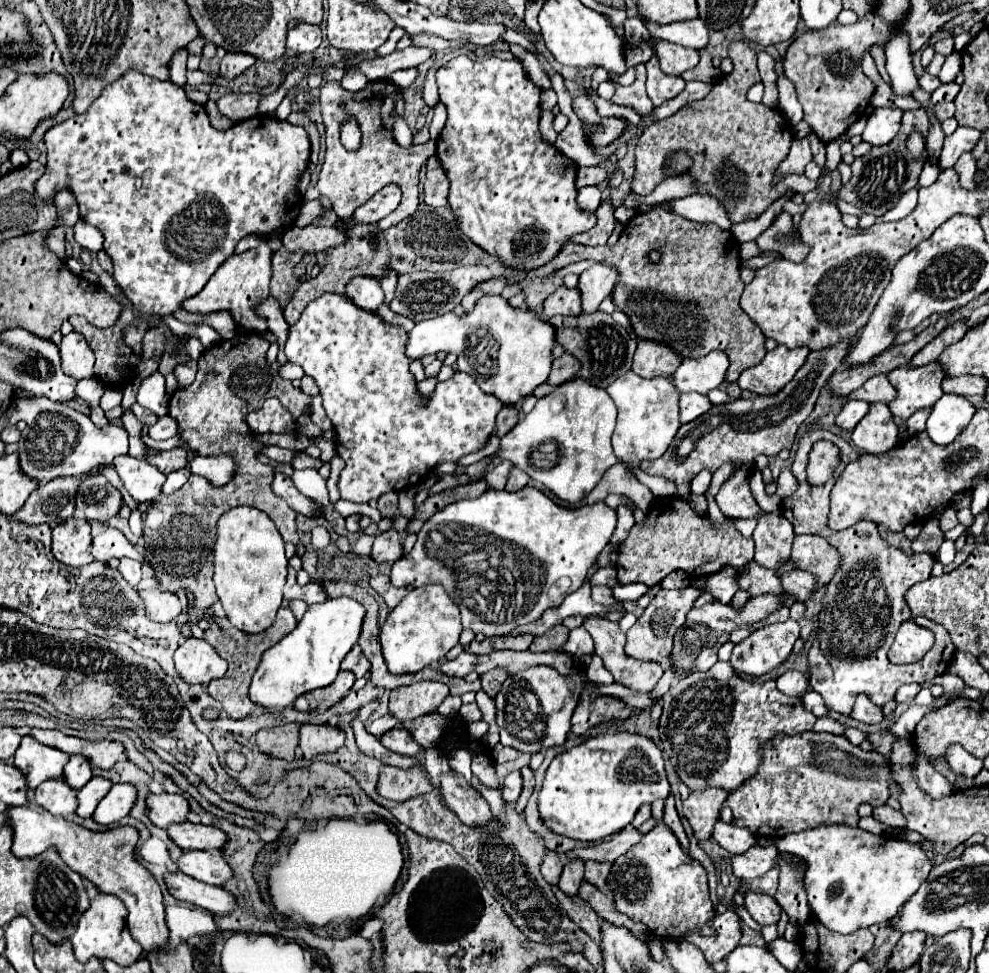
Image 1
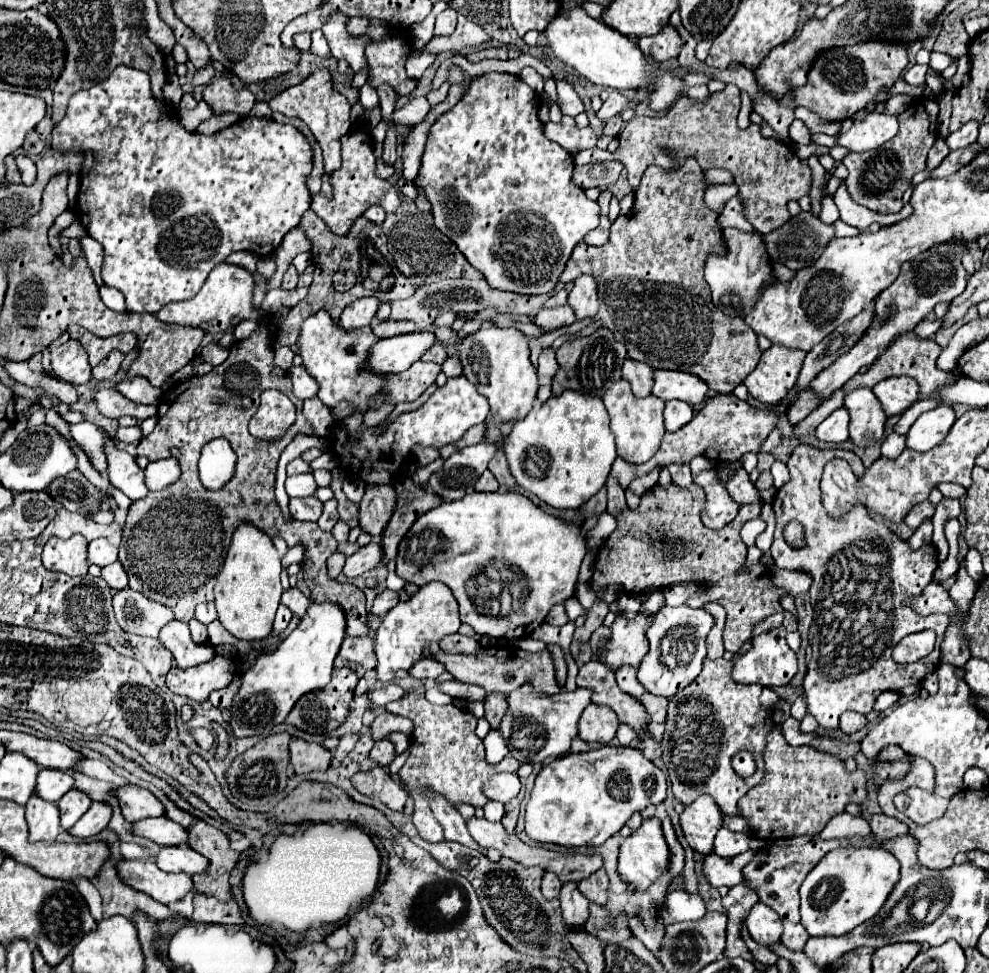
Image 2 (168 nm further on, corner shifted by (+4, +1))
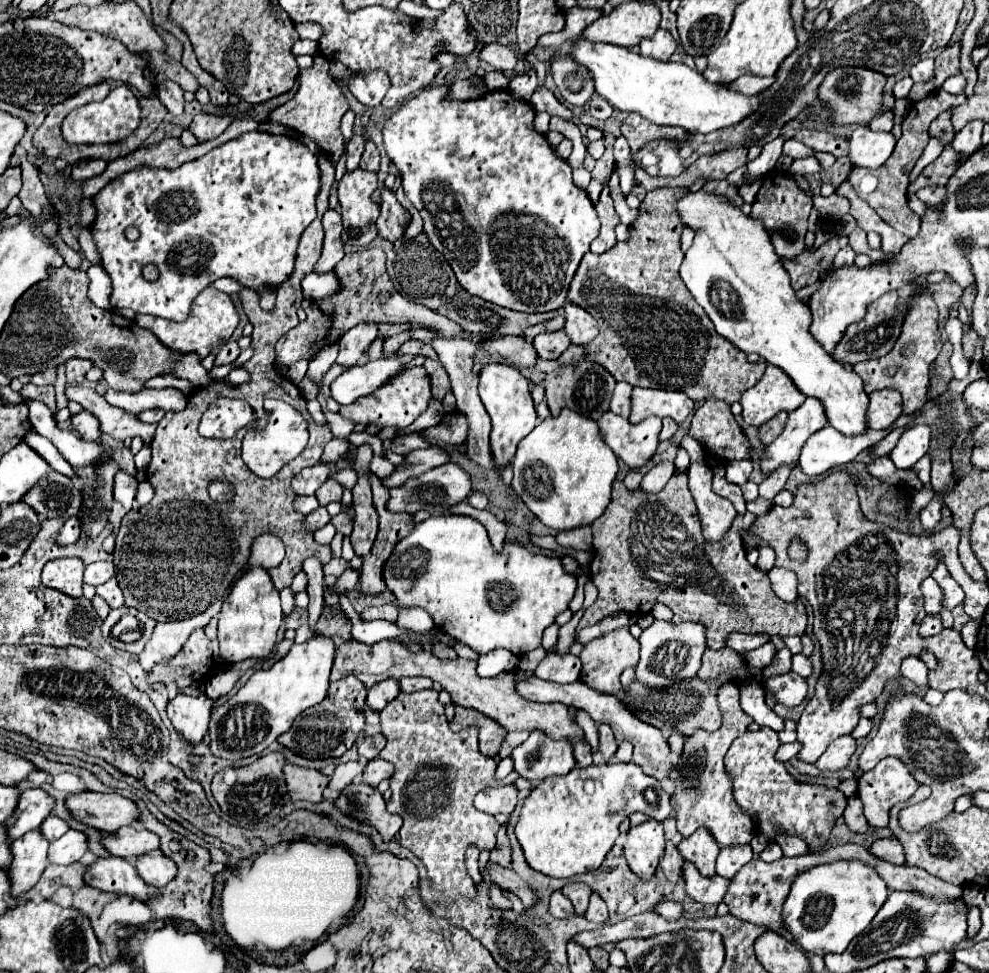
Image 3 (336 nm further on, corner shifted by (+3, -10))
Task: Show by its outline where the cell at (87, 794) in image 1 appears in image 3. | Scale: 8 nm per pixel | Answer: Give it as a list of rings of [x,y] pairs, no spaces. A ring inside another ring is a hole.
[[[47,816],[47,818],[43,820],[43,824],[39,826],[39,832],[41,832],[49,842],[53,842],[53,840],[59,838],[59,836],[63,836],[67,830],[69,830],[69,828],[67,828],[67,822],[61,820],[61,818],[57,818],[57,816]]]

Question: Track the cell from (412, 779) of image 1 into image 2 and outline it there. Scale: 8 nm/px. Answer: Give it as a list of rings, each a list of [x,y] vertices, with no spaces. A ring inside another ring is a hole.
[[[382,767],[360,771],[352,777],[352,781],[360,793],[386,803],[394,811],[402,811],[406,807],[406,789],[402,789]]]

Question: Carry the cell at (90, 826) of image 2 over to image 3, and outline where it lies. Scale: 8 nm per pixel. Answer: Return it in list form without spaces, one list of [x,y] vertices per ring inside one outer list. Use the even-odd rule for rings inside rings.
[[[69,830],[67,834],[63,834],[59,840],[51,842],[49,846],[49,862],[51,864],[73,864],[77,860],[81,860],[81,856],[87,852],[87,838],[83,832],[77,830]]]

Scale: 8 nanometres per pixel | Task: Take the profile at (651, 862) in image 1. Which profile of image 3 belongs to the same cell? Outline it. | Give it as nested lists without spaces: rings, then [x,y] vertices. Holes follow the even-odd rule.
[[[647,820],[639,826],[631,826],[627,840],[623,844],[623,856],[627,858],[629,868],[641,878],[653,878],[659,858],[665,850],[663,824],[657,820]]]

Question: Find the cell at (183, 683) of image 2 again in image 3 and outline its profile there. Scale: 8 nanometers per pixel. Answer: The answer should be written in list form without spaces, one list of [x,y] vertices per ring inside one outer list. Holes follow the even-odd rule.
[[[177,694],[177,698],[167,704],[167,716],[173,728],[189,746],[197,746],[207,734],[211,706],[213,702],[205,694],[201,696]]]

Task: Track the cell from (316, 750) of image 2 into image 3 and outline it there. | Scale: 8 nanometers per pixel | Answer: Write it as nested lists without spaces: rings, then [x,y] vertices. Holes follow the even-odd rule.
[[[289,762],[283,766],[283,776],[285,776],[289,798],[293,802],[297,802],[297,800],[321,802],[321,798],[323,798],[321,794],[329,782],[329,778],[323,776],[321,772],[309,770],[309,768],[299,768]]]

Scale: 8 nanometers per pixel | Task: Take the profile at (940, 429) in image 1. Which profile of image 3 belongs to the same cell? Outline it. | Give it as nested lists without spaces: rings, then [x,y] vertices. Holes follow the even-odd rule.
[[[915,424],[911,428],[907,428],[899,442],[895,444],[895,448],[891,450],[889,458],[897,468],[911,468],[915,462],[919,462],[929,448],[931,442],[931,430],[925,424]]]

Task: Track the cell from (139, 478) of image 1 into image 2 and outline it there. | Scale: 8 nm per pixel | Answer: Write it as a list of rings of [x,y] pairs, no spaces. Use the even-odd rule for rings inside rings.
[[[100,429],[106,435],[106,473],[110,477],[110,483],[120,489],[126,497],[130,497],[132,501],[144,499],[148,495],[148,487],[146,487],[146,479],[144,479],[144,469],[138,467],[136,457],[132,457],[130,453],[122,451],[116,447],[114,439],[110,439],[106,429]]]

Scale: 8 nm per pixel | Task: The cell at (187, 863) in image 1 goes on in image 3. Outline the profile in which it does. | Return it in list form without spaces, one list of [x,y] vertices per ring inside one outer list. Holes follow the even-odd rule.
[[[155,852],[155,854],[143,854],[135,858],[133,866],[139,870],[139,876],[149,884],[149,886],[165,886],[177,876],[177,866],[171,862],[167,856]]]

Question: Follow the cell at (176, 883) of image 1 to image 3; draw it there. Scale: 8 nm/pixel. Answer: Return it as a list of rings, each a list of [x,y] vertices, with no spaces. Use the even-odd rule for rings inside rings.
[[[115,856],[97,858],[93,864],[87,866],[83,880],[91,888],[113,892],[113,894],[127,894],[143,902],[153,894],[157,894],[157,888],[147,886],[127,860],[115,858]]]

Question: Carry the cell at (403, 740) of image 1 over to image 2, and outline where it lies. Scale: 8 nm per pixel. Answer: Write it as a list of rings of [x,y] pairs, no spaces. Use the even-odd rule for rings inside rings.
[[[380,739],[380,741],[376,741],[374,747],[372,747],[372,751],[370,751],[370,757],[376,759],[382,767],[390,765],[390,763],[394,761],[394,757],[396,757],[394,743],[388,741],[388,739]]]

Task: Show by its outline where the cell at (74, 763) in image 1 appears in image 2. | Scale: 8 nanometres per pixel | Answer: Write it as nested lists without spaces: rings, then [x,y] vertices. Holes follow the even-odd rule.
[[[42,769],[38,775],[38,785],[36,785],[36,795],[48,801],[58,801],[66,791],[74,787],[74,777],[72,771],[50,771]]]

